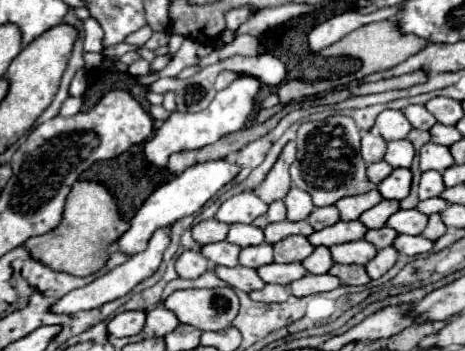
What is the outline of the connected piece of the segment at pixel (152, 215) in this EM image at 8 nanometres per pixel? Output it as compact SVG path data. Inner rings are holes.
M218 159L218 161L206 161L206 163L198 163L194 167L188 167L182 175L174 177L172 181L168 181L166 185L158 187L146 201L144 205L136 211L136 215L132 217L130 221L130 229L116 241L118 249L126 255L134 255L134 253L140 253L144 251L148 239L152 237L152 233L160 227L170 227L174 221L182 219L182 217L188 217L192 213L198 213L206 201L216 195L226 183L230 183L236 173L240 169L234 165L234 163L226 163L224 159Z

